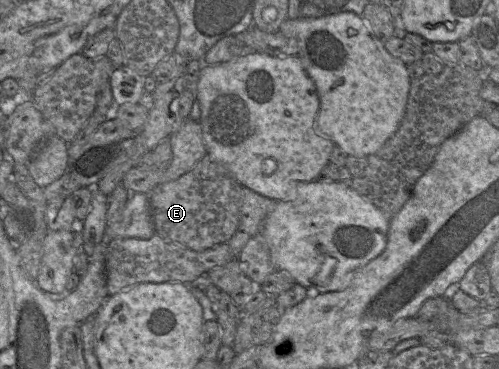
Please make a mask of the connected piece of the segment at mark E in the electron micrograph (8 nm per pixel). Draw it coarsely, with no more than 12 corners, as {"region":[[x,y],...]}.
{"region":[[206,154],[149,194],[155,234],[194,251],[227,243],[242,187]]}

